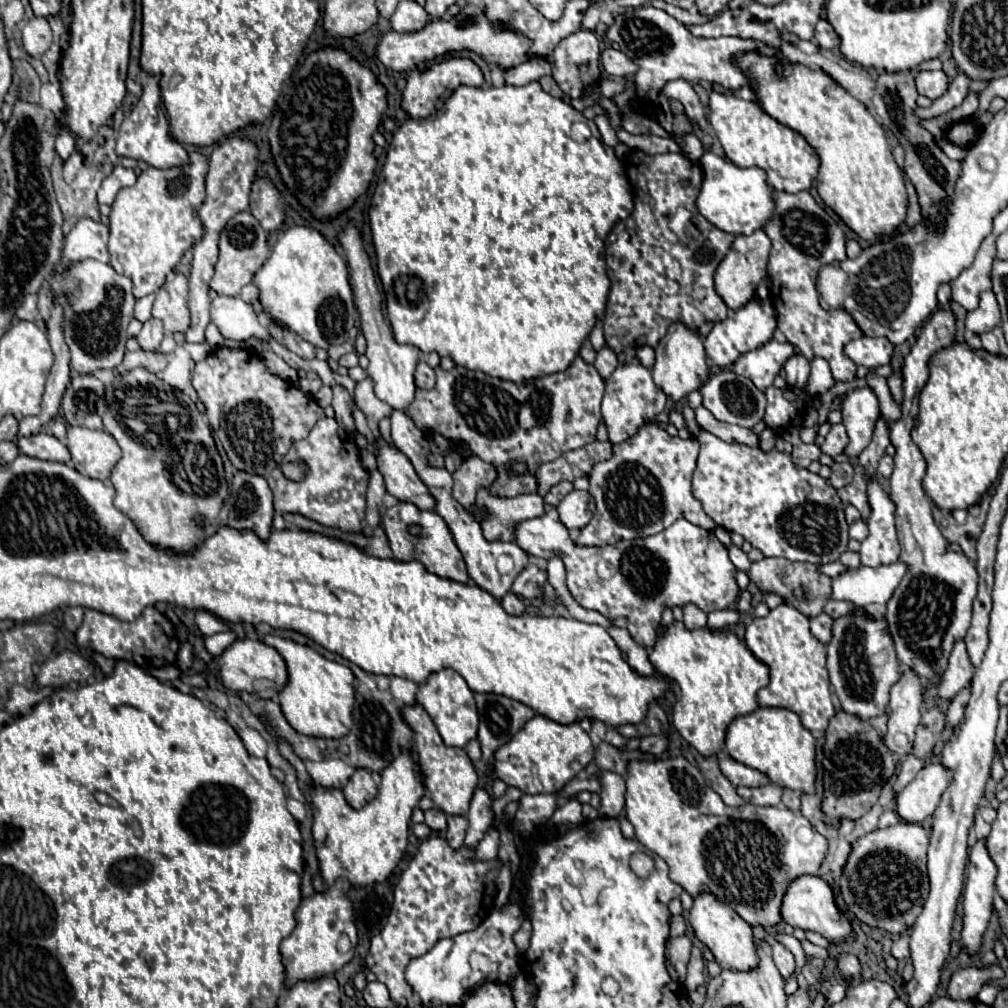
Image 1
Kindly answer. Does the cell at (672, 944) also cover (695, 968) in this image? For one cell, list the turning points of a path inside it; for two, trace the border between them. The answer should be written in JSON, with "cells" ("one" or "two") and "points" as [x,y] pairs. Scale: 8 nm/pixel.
{"cells":"two","points":[[683,985],[687,974],[687,965],[690,961],[691,949],[694,944]]}

